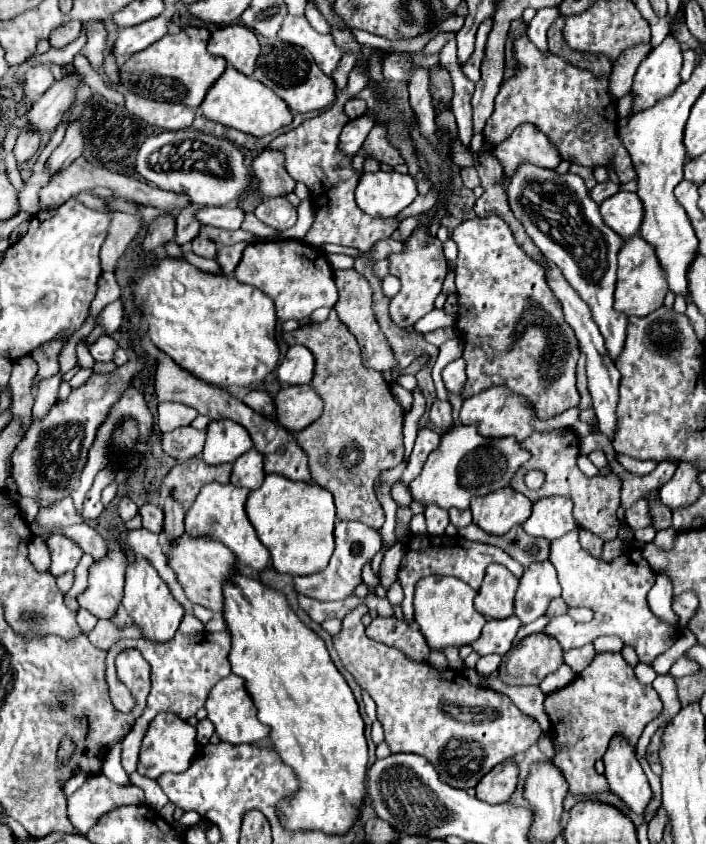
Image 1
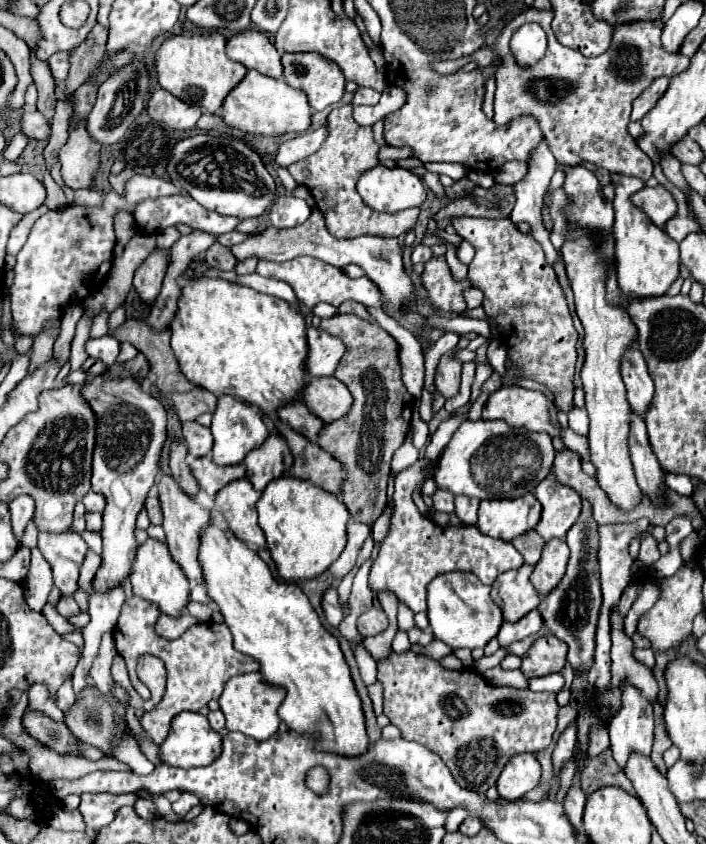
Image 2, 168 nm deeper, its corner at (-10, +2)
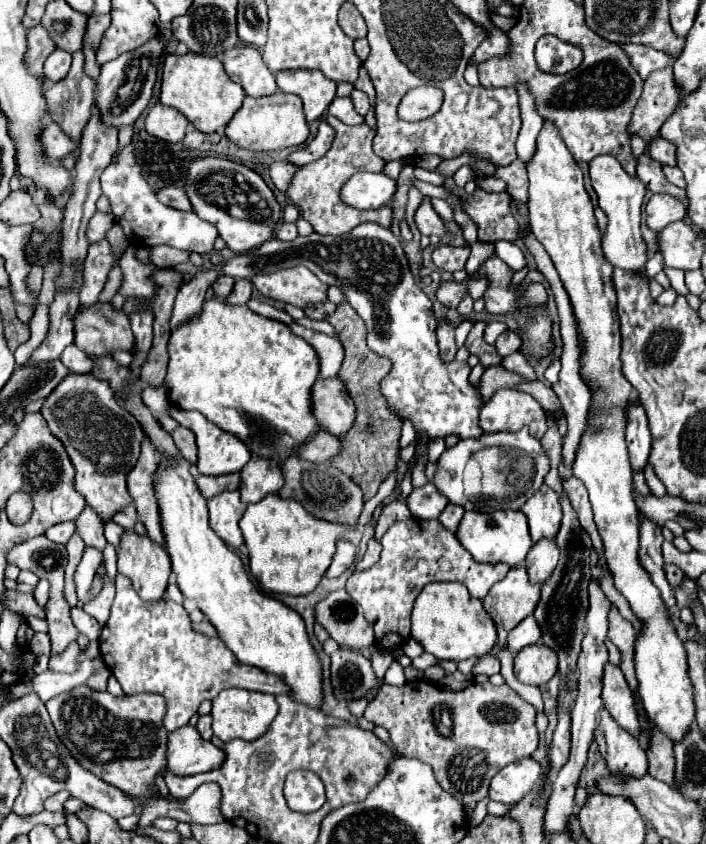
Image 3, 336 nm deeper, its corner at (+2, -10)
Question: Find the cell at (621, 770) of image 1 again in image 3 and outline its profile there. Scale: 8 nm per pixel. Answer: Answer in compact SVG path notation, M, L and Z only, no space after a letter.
M607 662L603 672L603 706L609 708L611 716L625 728L627 732L633 732L633 736L639 736L639 722L637 712L633 708L633 694L625 682L625 676L619 666Z

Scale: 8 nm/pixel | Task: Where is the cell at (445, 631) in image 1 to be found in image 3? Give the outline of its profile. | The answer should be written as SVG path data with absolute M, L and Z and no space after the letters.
M431 582L415 600L411 612L411 638L417 640L425 652L439 660L467 660L485 656L497 644L497 628L493 618L485 612L483 602L473 598L459 582Z

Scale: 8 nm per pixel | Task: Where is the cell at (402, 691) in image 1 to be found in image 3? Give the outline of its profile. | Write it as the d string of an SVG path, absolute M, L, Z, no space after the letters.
M427 680L407 682L403 686L383 684L381 692L369 702L365 710L365 718L371 720L375 726L383 726L389 732L391 742L399 752L405 752L405 756L413 756L429 764L441 788L445 788L463 806L483 800L487 796L491 778L501 768L505 768L515 760L527 758L535 752L539 742L539 734L535 728L535 714L537 714L535 708L507 684L503 686L493 686L491 682L469 684L459 692L445 692L443 688L437 688Z

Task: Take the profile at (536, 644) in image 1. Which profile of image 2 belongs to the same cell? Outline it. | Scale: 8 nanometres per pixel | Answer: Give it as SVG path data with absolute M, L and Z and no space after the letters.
M547 634L533 642L533 646L521 656L521 672L527 678L547 676L561 672L567 662L567 644L557 636Z

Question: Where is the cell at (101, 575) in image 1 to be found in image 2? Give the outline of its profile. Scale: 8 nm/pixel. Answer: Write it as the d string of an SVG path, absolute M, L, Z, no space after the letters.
M89 376L85 396L97 412L97 444L93 454L93 490L103 492L107 506L103 510L103 562L95 574L93 588L103 594L121 586L133 568L137 554L135 518L159 474L159 456L167 440L165 408L133 380L109 380L109 376Z

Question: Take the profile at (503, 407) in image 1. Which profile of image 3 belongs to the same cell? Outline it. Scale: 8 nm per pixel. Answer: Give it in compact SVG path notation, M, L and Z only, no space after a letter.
M497 390L481 408L483 432L517 432L523 426L531 428L531 436L541 440L547 432L547 414L541 404L521 390Z

